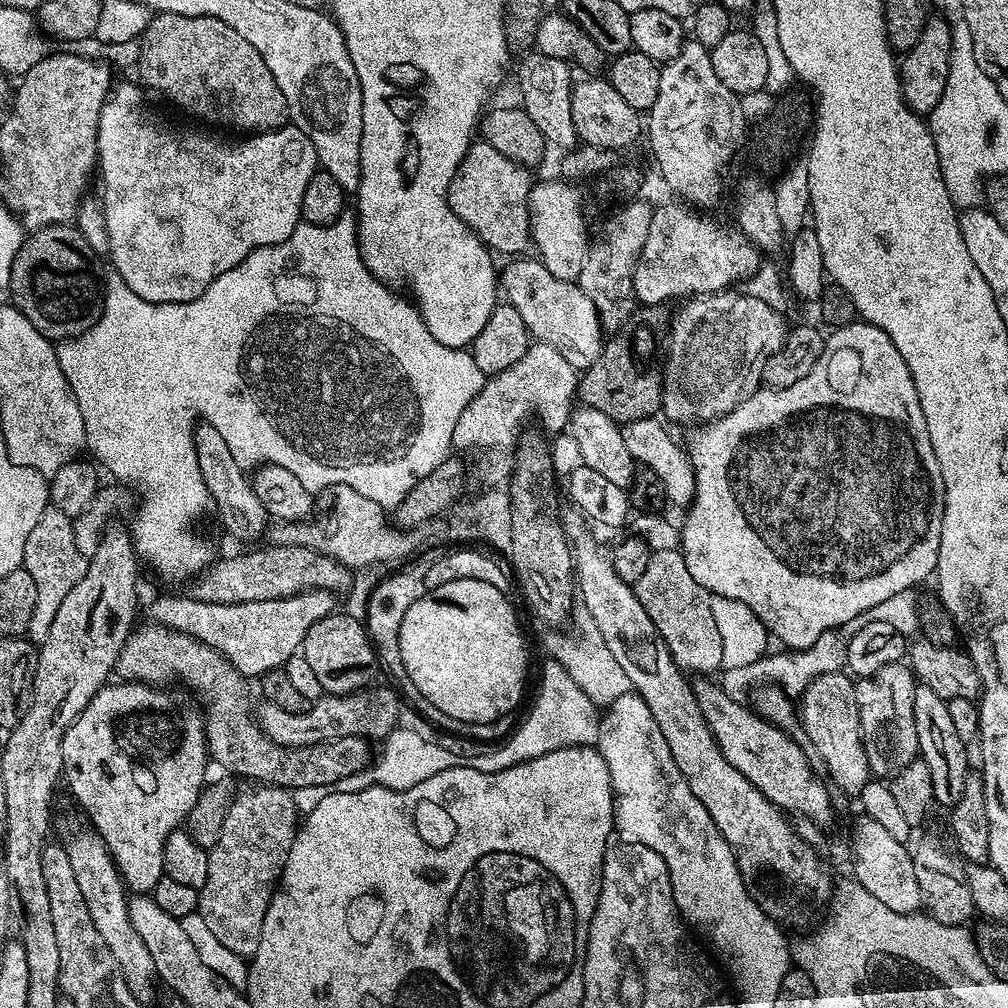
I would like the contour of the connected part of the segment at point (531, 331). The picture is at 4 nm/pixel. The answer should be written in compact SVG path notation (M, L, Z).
M516 258L502 272L502 292L507 303L522 314L529 337L533 341L550 343L560 349L566 360L577 370L586 370L603 352L606 343L600 316L592 299L580 289L579 283L554 278L539 259Z

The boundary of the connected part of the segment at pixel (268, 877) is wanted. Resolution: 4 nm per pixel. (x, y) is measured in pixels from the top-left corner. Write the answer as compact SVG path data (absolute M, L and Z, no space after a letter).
M252 787L249 792L241 791L228 807L220 837L208 854L206 882L198 889L198 911L210 926L210 934L226 950L245 958L251 958L262 942L262 922L266 922L266 910L284 875L298 827L296 801L289 789Z

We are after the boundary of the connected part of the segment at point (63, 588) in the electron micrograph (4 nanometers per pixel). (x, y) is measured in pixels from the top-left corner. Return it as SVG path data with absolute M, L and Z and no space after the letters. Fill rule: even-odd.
M49 506L42 518L38 518L34 530L30 530L30 538L26 538L22 567L28 571L30 578L34 578L34 587L38 590L34 601L34 614L30 614L30 626L26 636L37 646L46 642L46 634L50 634L50 626L66 594L70 594L70 590L74 590L74 586L82 582L82 574L86 574L88 569L89 557L84 556L74 542L72 522L73 517Z

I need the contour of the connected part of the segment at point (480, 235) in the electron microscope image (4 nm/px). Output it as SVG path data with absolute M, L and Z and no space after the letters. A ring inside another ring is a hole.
M474 142L462 158L458 170L448 183L448 201L472 228L472 233L493 253L505 252L508 258L516 258L530 248L532 223L528 217L528 196L532 193L534 177L522 164L515 164L506 154L498 154L494 146Z

